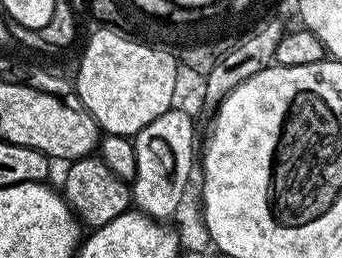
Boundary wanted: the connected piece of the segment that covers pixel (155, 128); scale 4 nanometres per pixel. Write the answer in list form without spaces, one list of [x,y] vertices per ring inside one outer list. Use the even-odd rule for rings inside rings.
[[[180,107],[167,109],[149,127],[135,134],[135,158],[137,171],[135,180],[130,182],[133,205],[138,212],[156,221],[166,222],[179,209],[183,196],[187,193],[187,184],[191,181],[191,168],[196,168],[197,153],[187,149],[187,141],[195,137],[195,125],[191,117]]]

